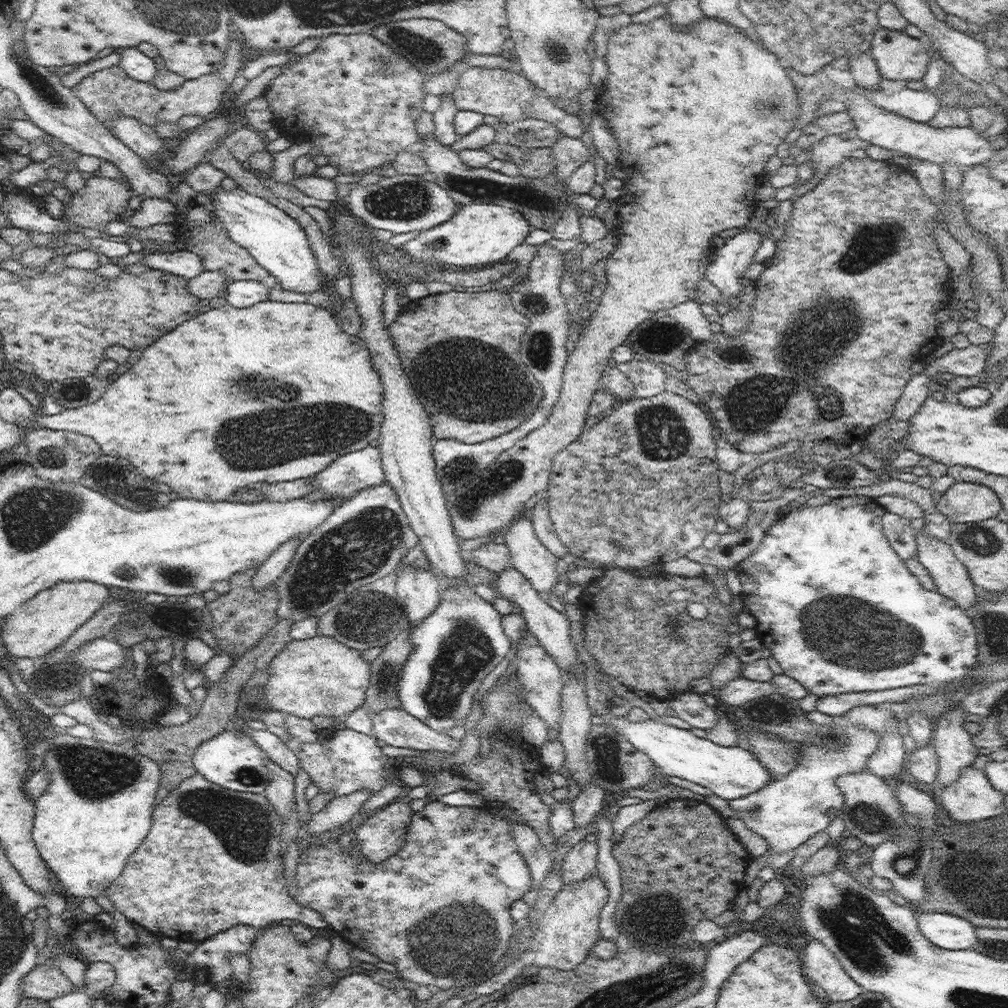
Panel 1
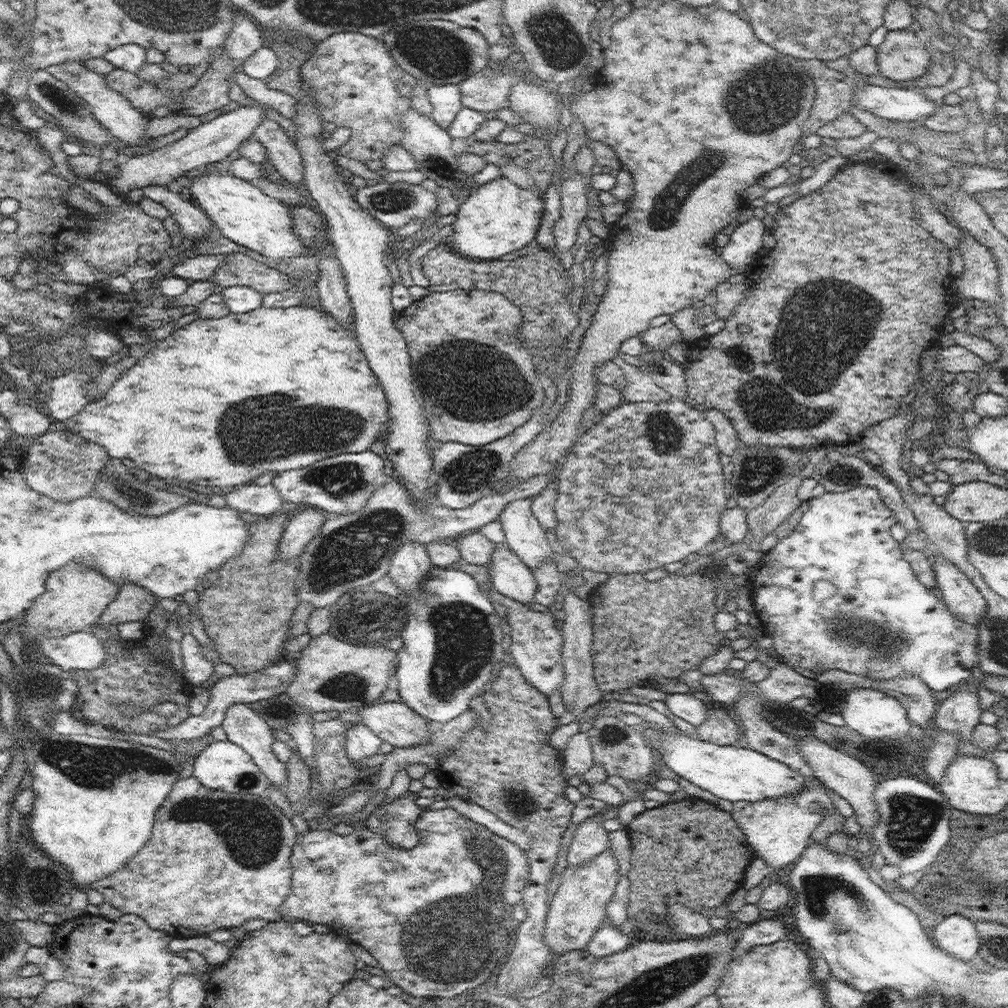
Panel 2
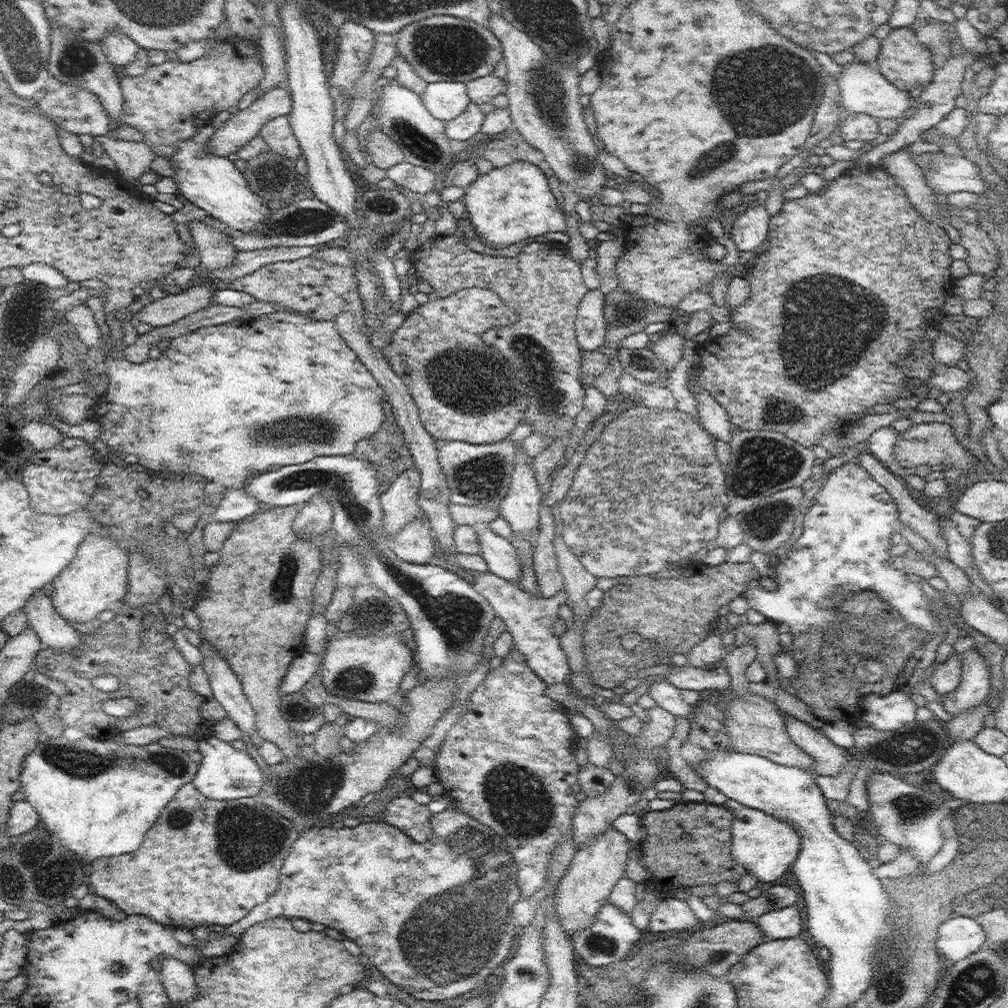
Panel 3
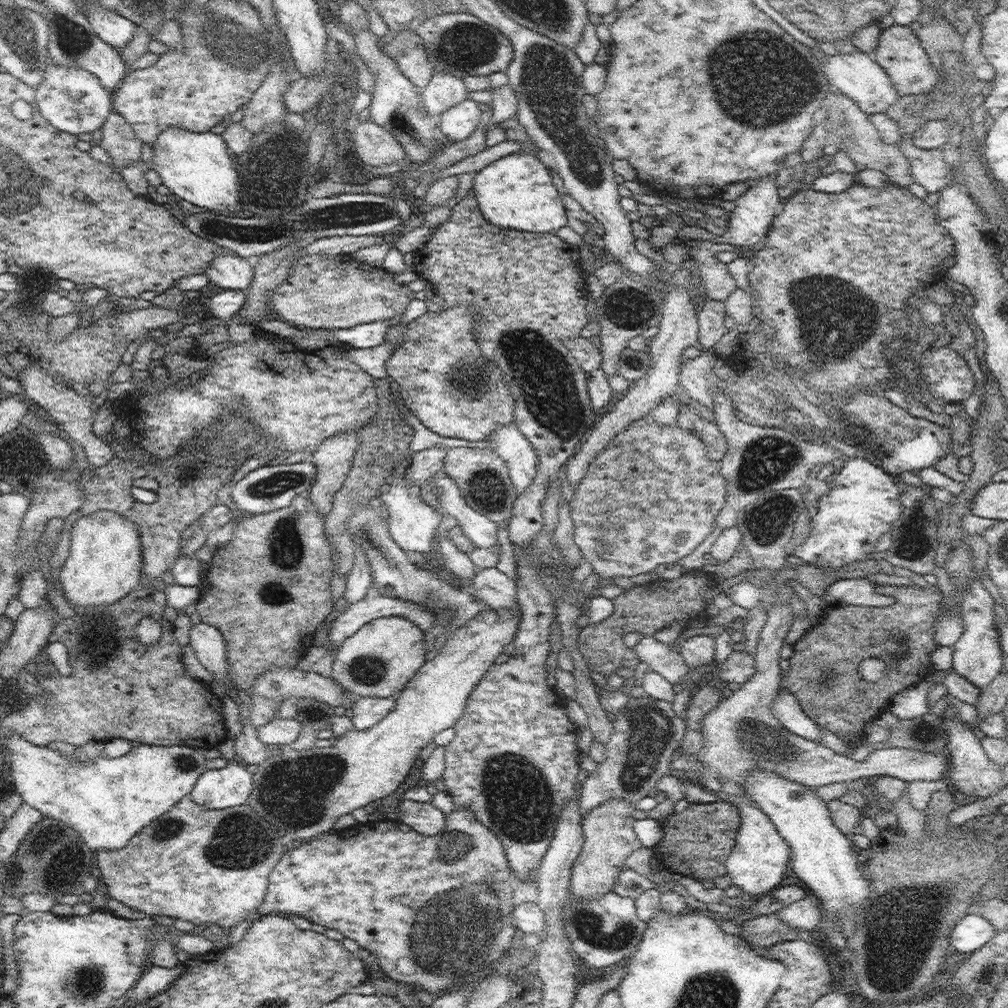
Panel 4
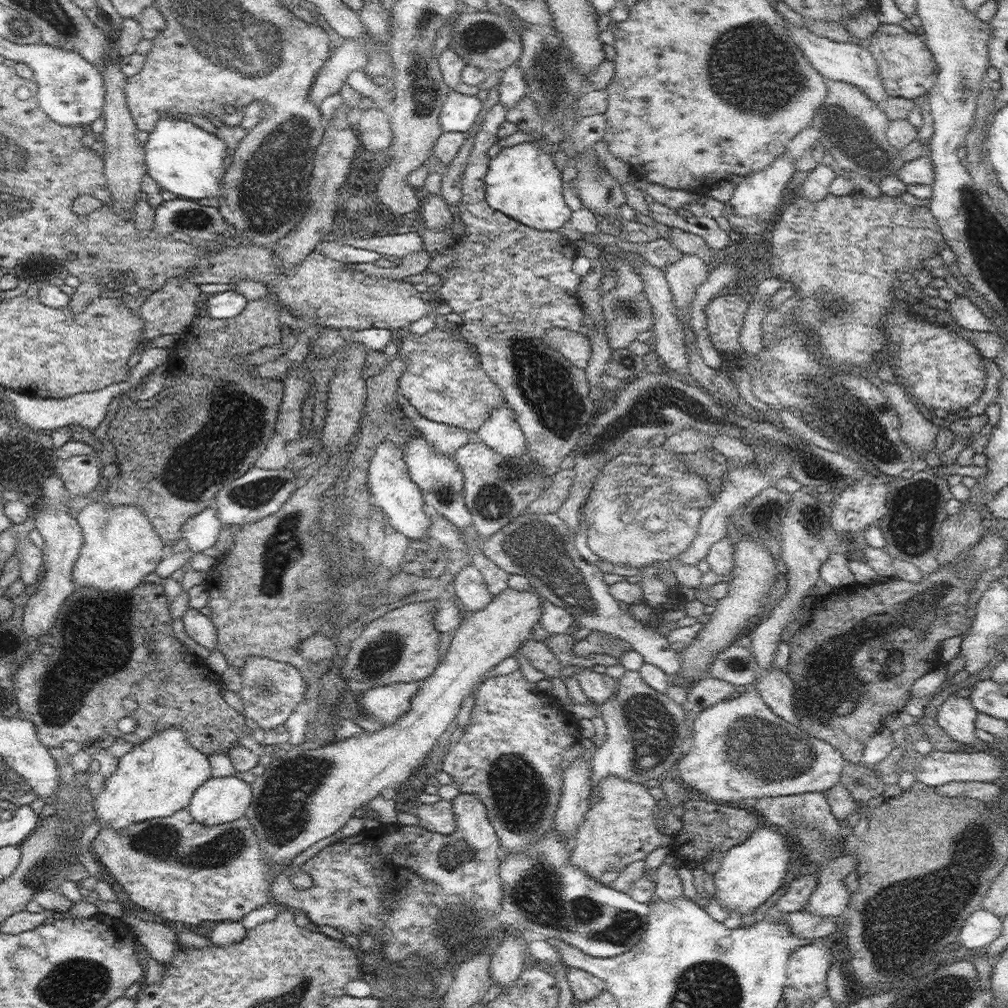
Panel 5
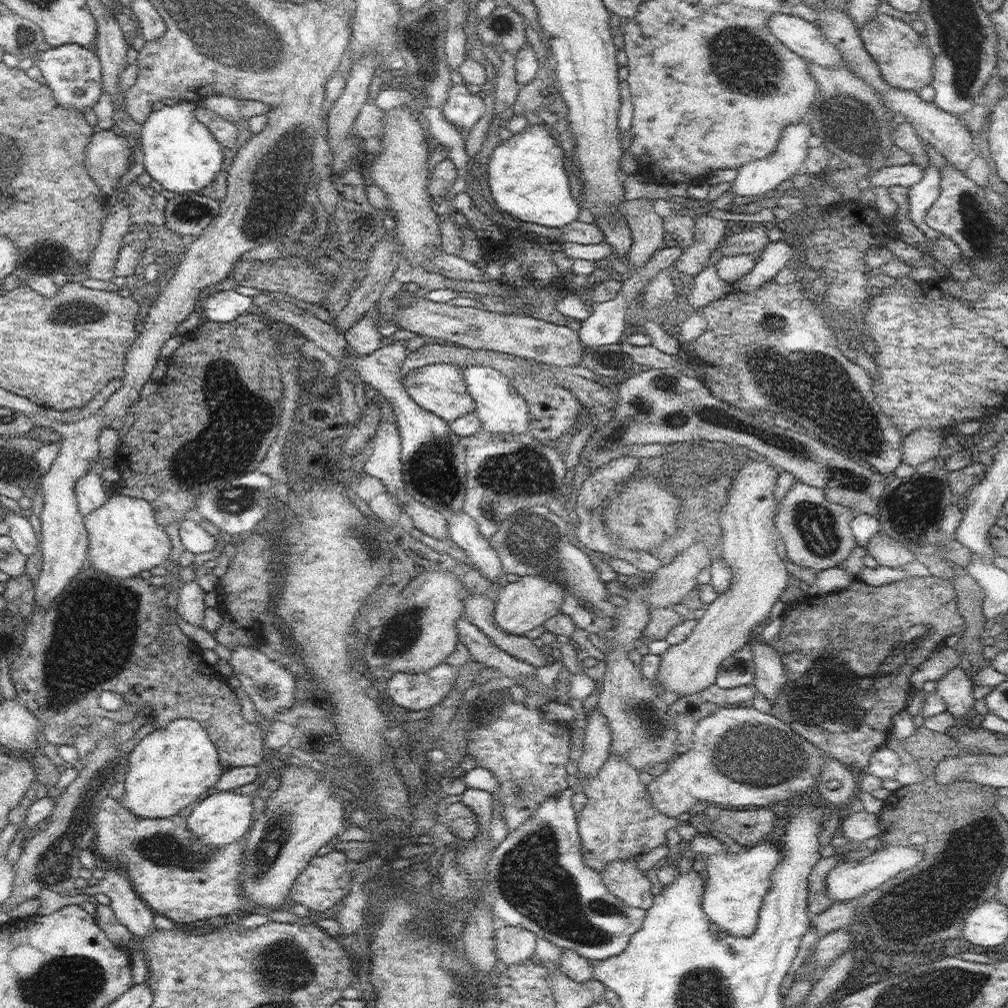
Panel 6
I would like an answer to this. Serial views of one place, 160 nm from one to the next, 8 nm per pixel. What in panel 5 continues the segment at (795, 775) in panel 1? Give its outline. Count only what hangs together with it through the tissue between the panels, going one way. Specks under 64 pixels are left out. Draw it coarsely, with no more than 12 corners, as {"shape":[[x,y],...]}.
{"shape":[[763,822],[714,874],[724,910],[752,916],[785,882],[784,831]]}

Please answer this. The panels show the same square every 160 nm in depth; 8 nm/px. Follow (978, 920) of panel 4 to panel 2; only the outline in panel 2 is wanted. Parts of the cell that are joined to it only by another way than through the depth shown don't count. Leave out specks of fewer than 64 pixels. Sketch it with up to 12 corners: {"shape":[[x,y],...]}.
{"shape":[[954,914],[933,940],[962,962],[974,960],[980,936],[972,919]]}

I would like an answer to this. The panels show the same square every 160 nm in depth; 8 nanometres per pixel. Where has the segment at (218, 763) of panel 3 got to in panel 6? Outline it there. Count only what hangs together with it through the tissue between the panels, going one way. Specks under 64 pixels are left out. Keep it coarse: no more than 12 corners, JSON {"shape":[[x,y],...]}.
{"shape":[[218,790],[187,817],[194,838],[226,846],[253,823],[252,797]]}

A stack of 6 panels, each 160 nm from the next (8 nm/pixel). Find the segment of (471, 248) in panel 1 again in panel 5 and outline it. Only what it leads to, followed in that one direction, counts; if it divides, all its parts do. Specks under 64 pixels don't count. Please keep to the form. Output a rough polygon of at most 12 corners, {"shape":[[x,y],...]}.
{"shape":[[535,141],[489,162],[487,203],[533,229],[573,212],[562,171]]}

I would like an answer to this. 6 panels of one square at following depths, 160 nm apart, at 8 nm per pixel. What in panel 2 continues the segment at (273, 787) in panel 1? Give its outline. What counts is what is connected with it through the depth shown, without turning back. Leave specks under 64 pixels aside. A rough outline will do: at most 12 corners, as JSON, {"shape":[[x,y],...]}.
{"shape":[[232,703],[221,726],[283,789],[287,765],[271,746],[271,726],[249,703]]}

